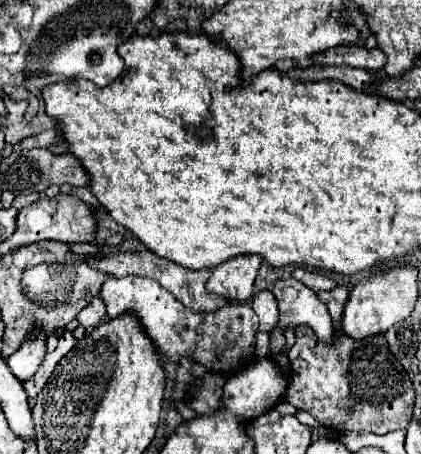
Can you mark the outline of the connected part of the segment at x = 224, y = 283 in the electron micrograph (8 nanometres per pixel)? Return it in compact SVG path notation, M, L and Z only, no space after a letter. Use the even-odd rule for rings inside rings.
M242 255L240 259L228 259L220 267L212 269L206 283L210 293L222 295L232 303L244 303L254 295L254 279L262 259L256 255Z

